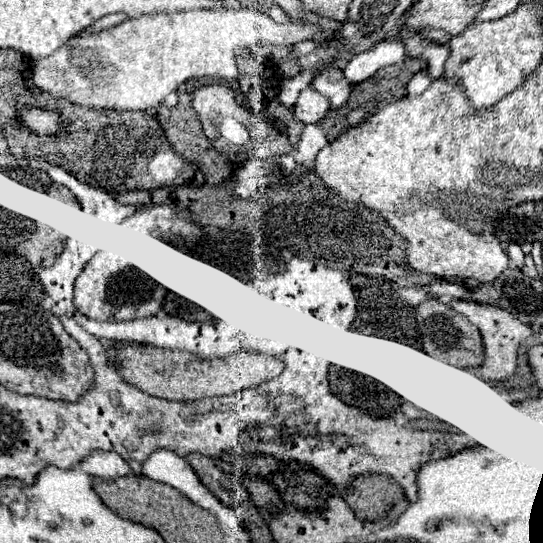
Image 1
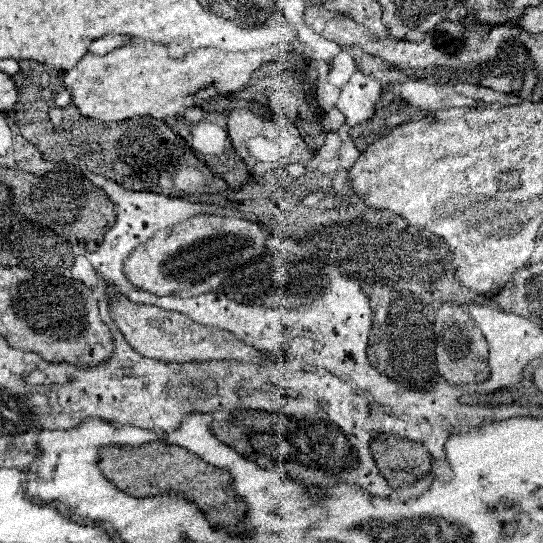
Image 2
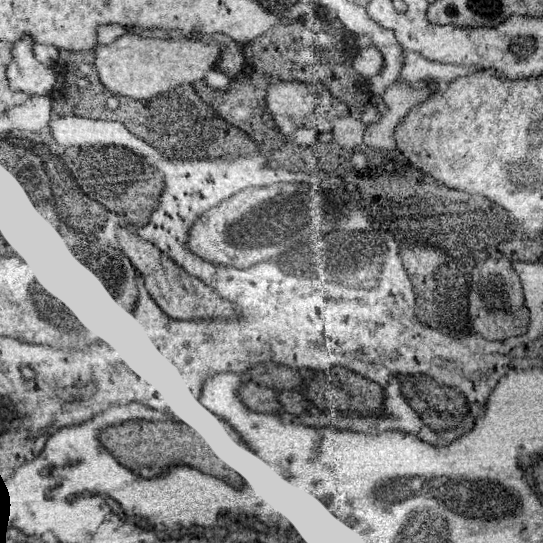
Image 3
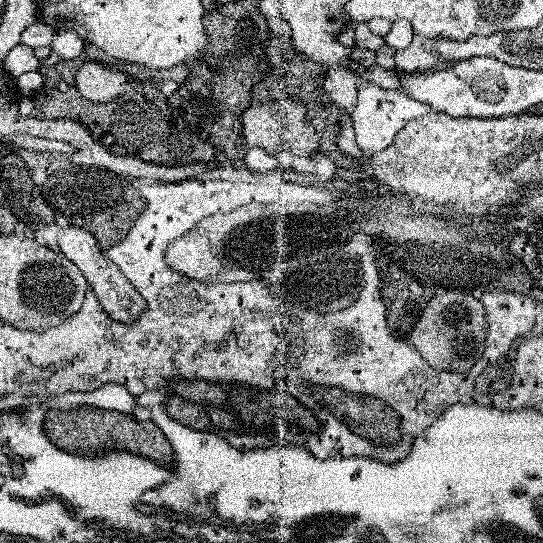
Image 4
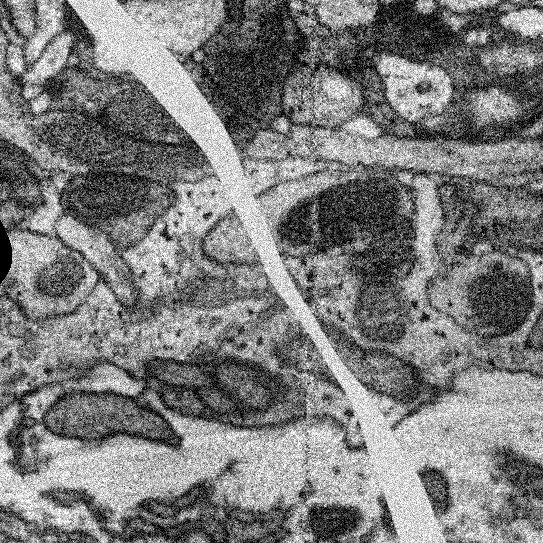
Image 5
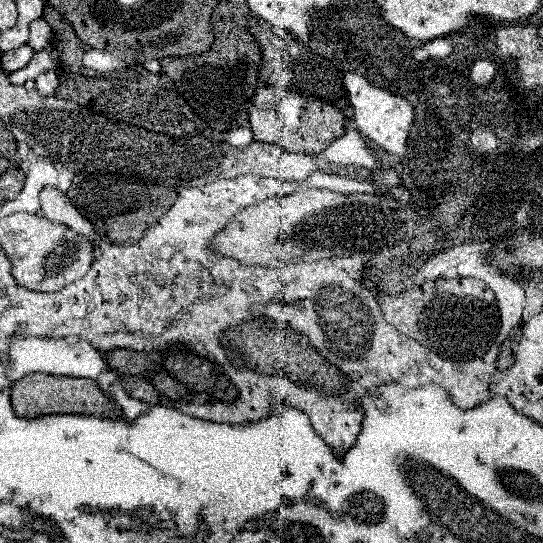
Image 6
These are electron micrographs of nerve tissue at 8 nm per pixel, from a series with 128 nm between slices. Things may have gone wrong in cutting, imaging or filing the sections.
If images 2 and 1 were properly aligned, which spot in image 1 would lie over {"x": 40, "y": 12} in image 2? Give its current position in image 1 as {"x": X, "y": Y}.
{"x": 13, "y": 1}

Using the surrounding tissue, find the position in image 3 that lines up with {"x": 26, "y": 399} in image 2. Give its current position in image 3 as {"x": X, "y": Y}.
{"x": 52, "y": 400}

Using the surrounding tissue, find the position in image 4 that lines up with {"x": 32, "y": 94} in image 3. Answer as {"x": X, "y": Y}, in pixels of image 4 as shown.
{"x": 3, "y": 107}

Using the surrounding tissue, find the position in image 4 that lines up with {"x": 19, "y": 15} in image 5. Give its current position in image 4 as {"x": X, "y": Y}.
{"x": 20, "y": 8}

